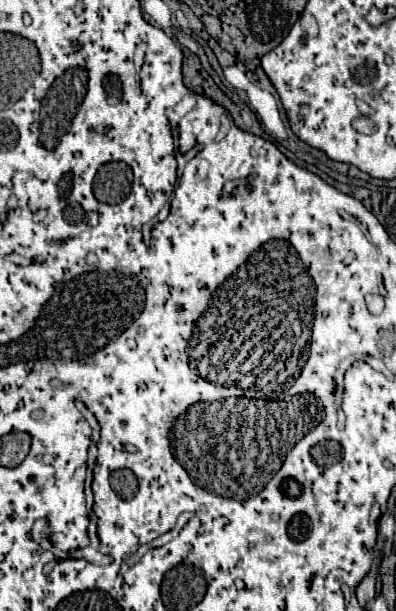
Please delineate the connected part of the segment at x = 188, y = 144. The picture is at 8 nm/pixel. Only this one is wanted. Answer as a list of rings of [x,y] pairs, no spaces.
[[[197,94],[197,104],[195,110],[185,114],[179,124],[179,142],[181,142],[181,152],[185,154],[193,146],[199,144],[199,140],[215,140],[215,134],[219,132],[221,120],[227,114],[223,106],[213,102],[211,98]]]

